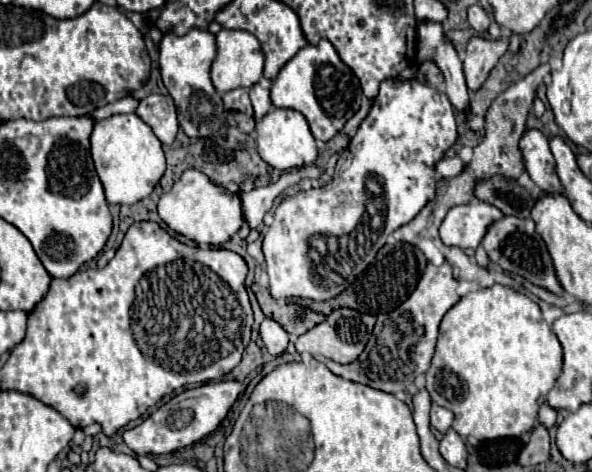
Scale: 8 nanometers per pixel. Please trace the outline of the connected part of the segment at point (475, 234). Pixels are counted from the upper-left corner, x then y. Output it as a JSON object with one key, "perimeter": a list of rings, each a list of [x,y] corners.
{"perimeter":[[[463,203],[459,207],[451,207],[447,217],[439,227],[441,241],[453,247],[473,247],[477,249],[487,227],[501,219],[503,213],[489,203]]]}

